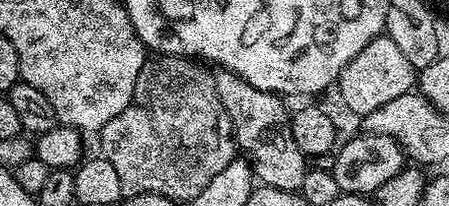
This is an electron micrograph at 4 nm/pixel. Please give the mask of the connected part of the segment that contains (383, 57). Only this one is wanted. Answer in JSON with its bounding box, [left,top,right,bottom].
[338,36,417,116]

